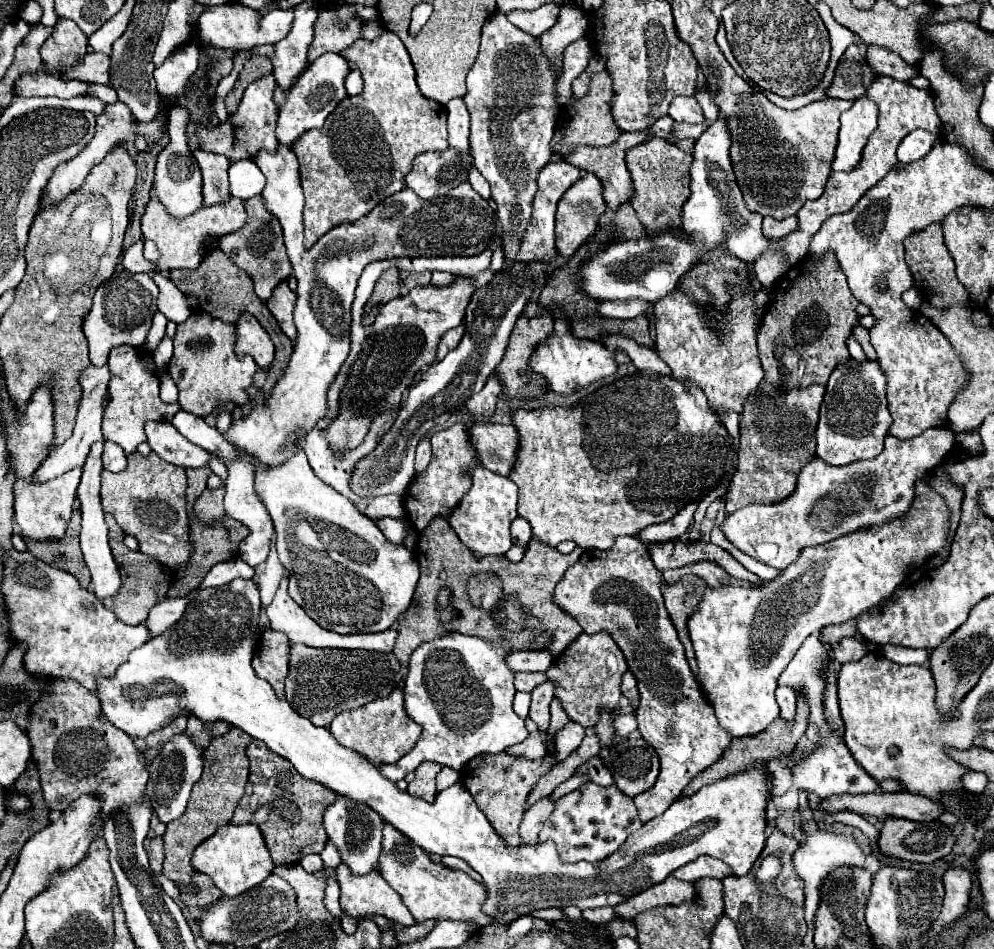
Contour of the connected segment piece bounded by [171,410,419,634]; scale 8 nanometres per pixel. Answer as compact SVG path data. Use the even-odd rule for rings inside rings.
M179 410L171 424L193 444L205 448L207 452L219 456L225 462L239 462L249 458L255 466L255 492L261 496L261 502L265 504L267 512L273 518L275 534L277 534L277 552L283 566L289 570L289 594L291 598L323 628L339 632L339 634L357 634L357 632L383 632L387 630L409 606L411 598L419 580L419 566L411 550L405 546L393 546L385 534L381 534L379 526L361 514L351 500L335 492L331 486L321 482L303 452L301 446L297 446L297 454L289 460L285 460L281 466L265 466L257 462L257 458L245 454L245 450L233 448L233 444L217 432L217 428L211 428L205 424L201 416L189 414L185 410Z

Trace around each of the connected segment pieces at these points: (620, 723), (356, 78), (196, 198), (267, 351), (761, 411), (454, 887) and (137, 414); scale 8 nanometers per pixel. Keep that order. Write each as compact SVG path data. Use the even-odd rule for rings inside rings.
M619 714L615 718L615 730L619 736L627 738L633 730L637 730L637 720L635 720L635 714Z
M351 68L349 76L347 76L347 80L345 80L345 88L347 88L349 94L359 94L359 90L363 90L363 82L361 82L359 70Z
M171 134L171 142L165 150L157 156L157 168L155 168L155 182L153 192L157 200L165 206L169 216L173 218L185 218L201 208L201 172L193 158L193 154L187 148L187 138L183 134ZM173 176L173 178L171 178Z
M241 314L241 318L237 320L235 352L253 356L261 370L267 370L275 360L275 346L269 334L251 314Z
M765 382L759 384L741 414L739 462L725 496L727 514L753 502L779 502L793 492L799 468L815 456L815 426L823 396L825 386L777 392Z
M383 826L383 850L379 858L379 872L389 882L389 886L403 898L403 904L411 910L417 922L423 920L475 920L479 926L487 926L491 920L481 912L481 904L485 902L483 884L469 878L465 872L445 868L429 860L425 850L413 846L409 838L405 838L393 826Z
M123 344L111 350L109 354L109 370L111 370L111 380L109 380L109 392L111 392L111 402L105 408L103 414L103 438L119 444L125 454L137 452L137 446L145 442L145 422L169 422L171 416L181 408L179 402L167 404L159 398L159 378L153 370L147 368L143 362L143 352L139 348Z

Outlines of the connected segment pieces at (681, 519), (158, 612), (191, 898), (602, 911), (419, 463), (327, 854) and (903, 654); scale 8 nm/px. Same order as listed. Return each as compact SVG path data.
M699 500L687 504L685 510L681 510L681 514L677 514L677 518L671 518L669 522L653 524L653 526L641 530L639 540L645 544L653 544L653 542L669 542L669 540L677 540L677 538L685 536L685 532L693 524L693 514L695 514L697 506L699 506Z
M181 596L181 598L165 598L161 602L157 602L151 612L149 618L145 620L151 636L163 634L169 626L173 626L185 612L187 604L193 600L193 596Z
M193 872L191 876L193 880L193 886L185 886L185 888L179 888L179 898L187 904L187 906L193 906L193 908L203 908L207 904L211 904L213 900L221 898L221 890L213 884L213 880L207 876L207 874L201 874L201 872Z
M591 908L591 910L583 910L583 918L589 920L591 924L607 924L613 922L617 914L613 908Z
M421 440L417 446L417 456L415 456L415 474L421 474L431 460L431 444L429 440Z
M331 842L325 844L325 848L323 848L323 852L321 852L321 858L323 858L325 868L335 868L335 866L341 864L341 854L339 854L337 848L333 848Z
M885 644L885 646L877 646L877 650L895 664L925 664L929 658L927 650L913 650L905 646Z

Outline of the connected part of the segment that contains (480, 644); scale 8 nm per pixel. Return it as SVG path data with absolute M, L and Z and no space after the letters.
M449 630L435 640L423 642L411 654L403 688L405 710L423 726L423 734L415 748L399 762L379 764L377 768L381 774L391 782L399 782L425 760L461 770L461 766L479 754L497 754L523 742L529 732L525 728L525 718L513 712L517 690L513 686L513 672L503 660L509 650L511 648Z

